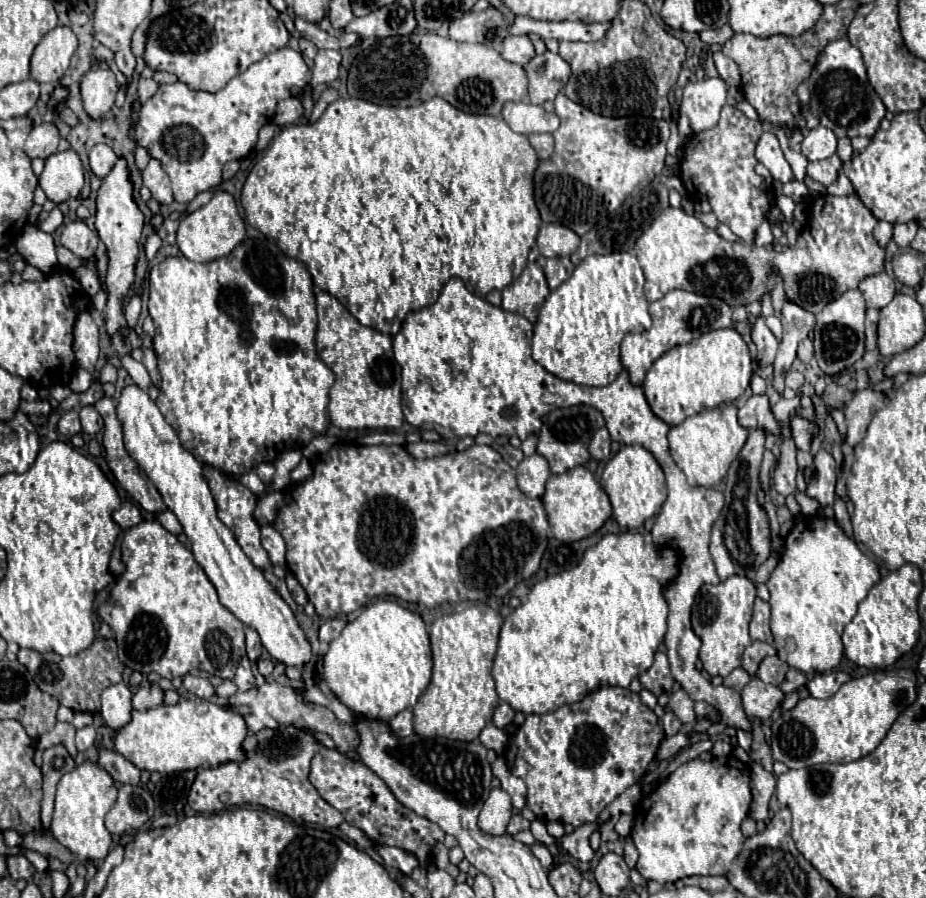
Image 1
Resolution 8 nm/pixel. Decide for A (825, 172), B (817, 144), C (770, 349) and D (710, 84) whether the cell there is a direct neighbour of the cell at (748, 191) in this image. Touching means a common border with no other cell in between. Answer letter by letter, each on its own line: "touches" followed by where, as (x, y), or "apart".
A: apart
B: apart
C: apart
D: touches (707, 129)

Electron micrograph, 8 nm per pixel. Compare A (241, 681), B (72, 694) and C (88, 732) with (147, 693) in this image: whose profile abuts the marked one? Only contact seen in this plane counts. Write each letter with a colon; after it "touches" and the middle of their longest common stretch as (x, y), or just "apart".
A: apart
B: apart
C: apart

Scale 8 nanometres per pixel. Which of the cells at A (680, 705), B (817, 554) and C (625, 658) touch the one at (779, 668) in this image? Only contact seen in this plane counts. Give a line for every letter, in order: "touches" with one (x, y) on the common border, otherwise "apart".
A: apart
B: touches (783, 661)
C: apart

